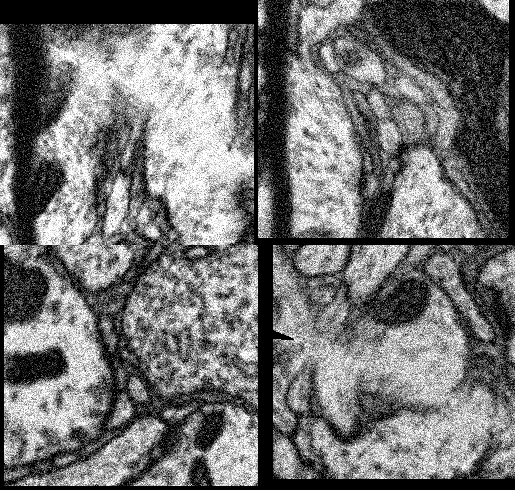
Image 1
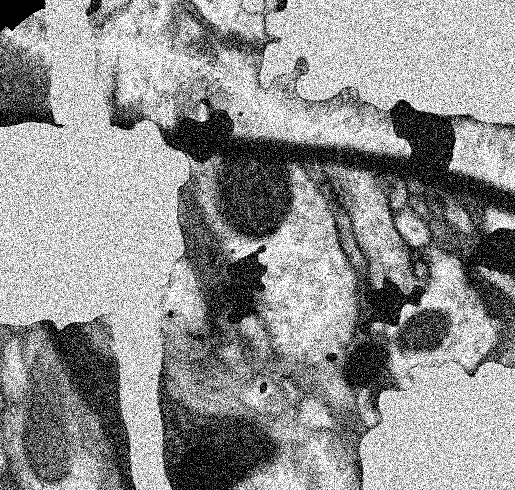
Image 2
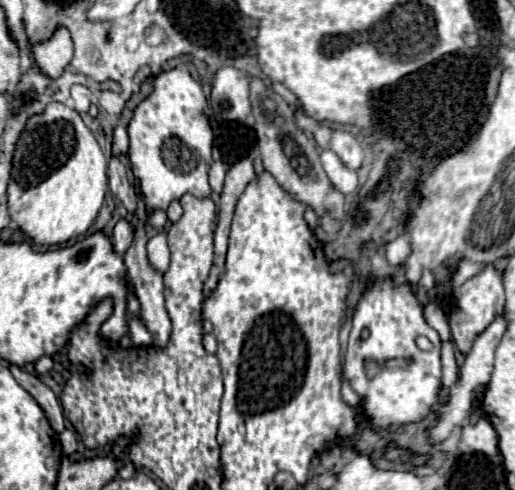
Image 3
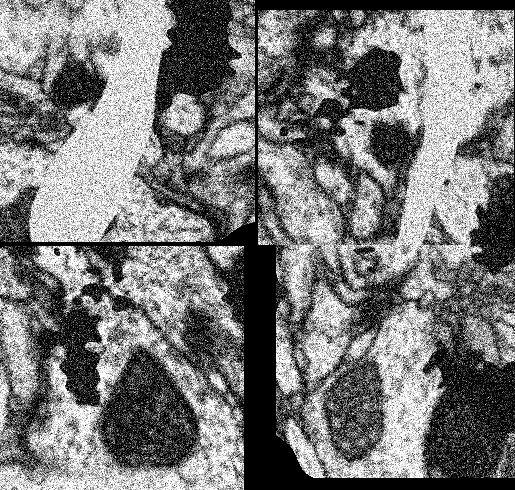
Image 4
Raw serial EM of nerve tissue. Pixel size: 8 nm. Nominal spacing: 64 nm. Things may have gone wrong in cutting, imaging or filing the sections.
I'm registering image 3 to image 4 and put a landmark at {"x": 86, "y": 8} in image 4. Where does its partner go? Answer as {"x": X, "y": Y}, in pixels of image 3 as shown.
{"x": 171, "y": 192}

